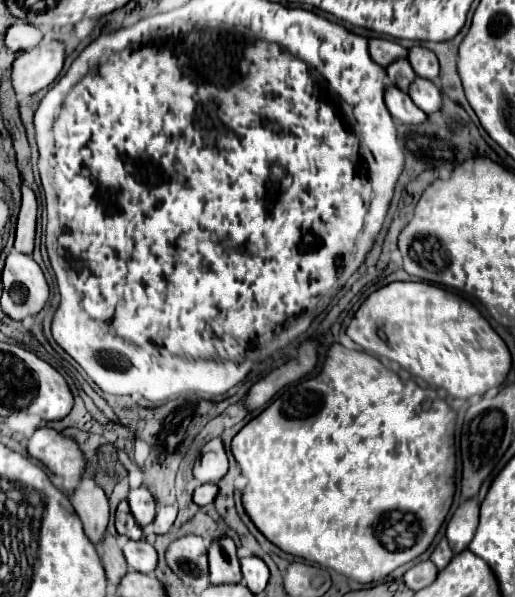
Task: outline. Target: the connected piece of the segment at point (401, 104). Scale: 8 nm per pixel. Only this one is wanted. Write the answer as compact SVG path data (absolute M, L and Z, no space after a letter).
M388 85L384 99L386 99L386 107L392 113L392 117L400 119L402 123L418 125L418 123L422 123L426 119L424 111L420 111L420 107L416 107L412 103L412 99L408 99L408 93L400 91L398 87Z

